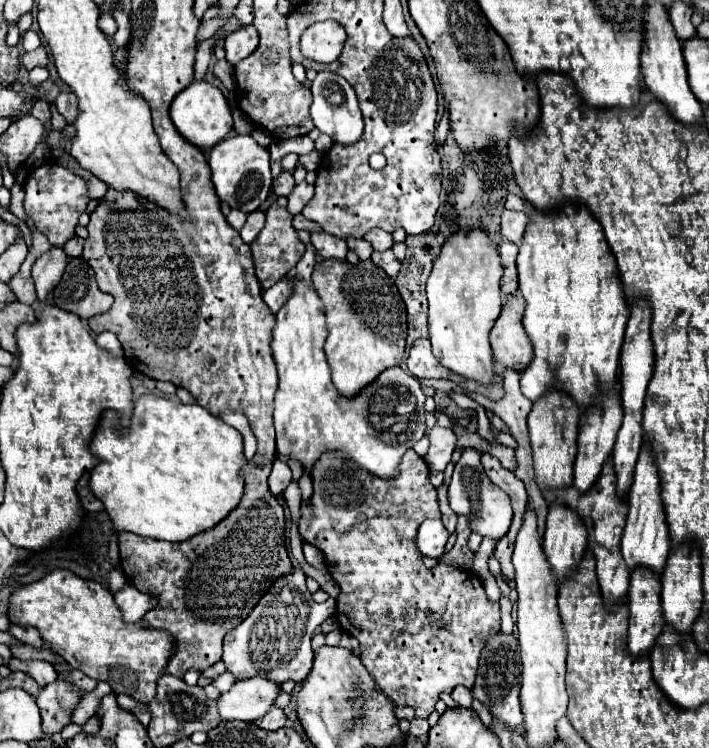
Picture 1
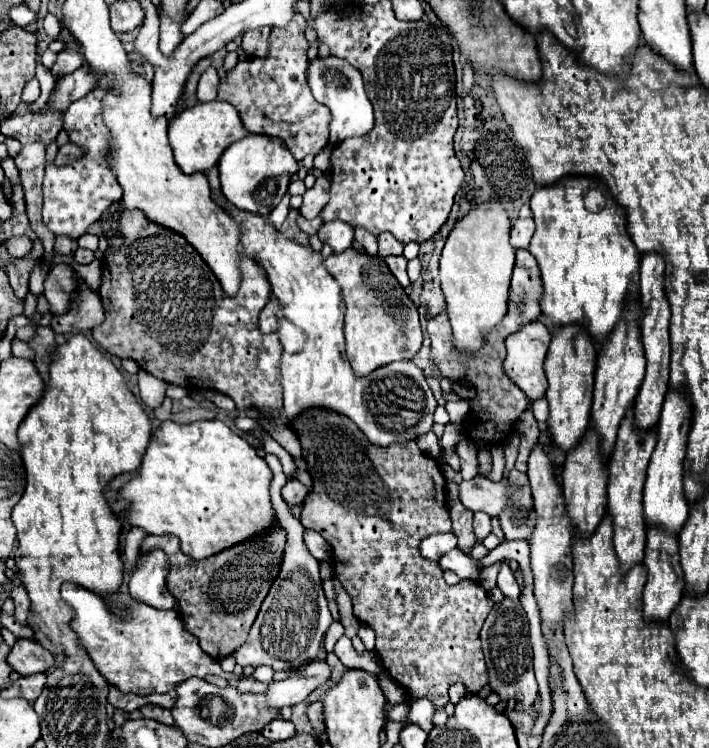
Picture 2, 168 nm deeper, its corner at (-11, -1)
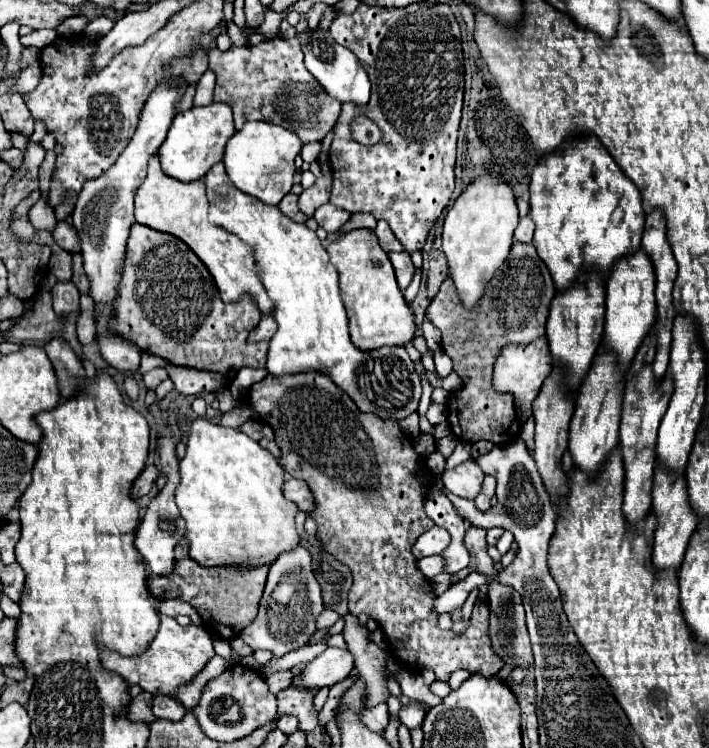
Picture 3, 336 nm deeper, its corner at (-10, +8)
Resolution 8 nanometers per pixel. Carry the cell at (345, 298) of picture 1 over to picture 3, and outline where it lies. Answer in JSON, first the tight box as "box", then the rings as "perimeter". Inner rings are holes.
{"box":[328,229,414,351],"perimeter":[[[354,229],[340,235],[328,245],[328,255],[340,275],[340,295],[350,319],[352,343],[362,351],[384,345],[404,345],[414,337],[414,313],[406,305],[396,283],[388,253],[378,245],[378,237],[370,229]]]}

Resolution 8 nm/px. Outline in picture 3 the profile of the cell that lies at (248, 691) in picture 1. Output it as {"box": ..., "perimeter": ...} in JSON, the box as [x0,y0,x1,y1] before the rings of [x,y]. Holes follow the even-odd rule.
{"box":[298,647,354,689],"perimeter":[[[328,647],[324,653],[320,653],[312,663],[306,665],[302,671],[302,677],[298,679],[298,685],[310,689],[310,687],[332,687],[340,681],[344,681],[354,669],[354,657],[348,649],[336,649]]]}

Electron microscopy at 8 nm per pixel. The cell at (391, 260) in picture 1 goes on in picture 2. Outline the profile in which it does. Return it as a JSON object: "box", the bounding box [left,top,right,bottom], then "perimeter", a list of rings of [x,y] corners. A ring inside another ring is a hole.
{"box":[385,256,411,288],"perimeter":[[[387,256],[385,262],[387,262],[389,270],[395,274],[395,278],[399,280],[399,284],[407,288],[411,282],[407,278],[407,260],[405,260],[405,256]]]}

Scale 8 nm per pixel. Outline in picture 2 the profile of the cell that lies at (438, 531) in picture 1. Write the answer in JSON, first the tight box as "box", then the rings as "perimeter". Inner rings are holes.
{"box":[419,532,457,560],"perimeter":[[[441,532],[441,534],[431,534],[427,538],[421,540],[419,550],[427,560],[439,560],[443,554],[447,554],[449,550],[457,548],[457,540],[453,532]]]}

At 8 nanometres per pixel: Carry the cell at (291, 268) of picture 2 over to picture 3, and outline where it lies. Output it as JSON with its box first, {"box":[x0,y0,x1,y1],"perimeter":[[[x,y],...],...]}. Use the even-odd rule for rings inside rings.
{"box":[204,163,422,421],"perimeter":[[[216,163],[204,177],[206,195],[210,203],[210,223],[216,227],[222,227],[234,235],[238,235],[244,243],[248,243],[254,249],[256,265],[260,279],[270,295],[270,299],[276,303],[276,323],[278,331],[270,341],[268,351],[268,363],[266,369],[272,375],[284,375],[284,373],[302,373],[302,371],[320,371],[328,375],[342,391],[346,391],[352,401],[358,405],[364,413],[374,413],[380,419],[392,419],[400,421],[406,419],[410,413],[418,409],[418,401],[422,397],[422,383],[418,373],[414,371],[414,363],[404,347],[380,347],[374,351],[360,351],[348,335],[348,317],[340,299],[338,289],[338,273],[336,267],[330,263],[328,253],[318,239],[318,235],[308,229],[302,223],[294,223],[288,219],[278,207],[266,205],[260,199],[254,199],[234,187],[234,183],[228,179],[224,171],[224,163]]]}

